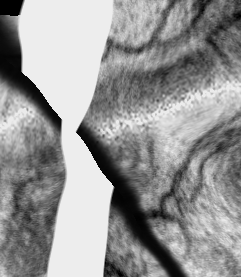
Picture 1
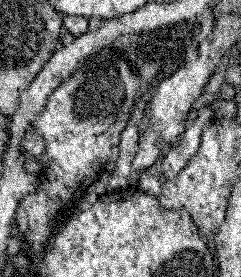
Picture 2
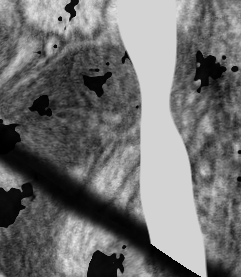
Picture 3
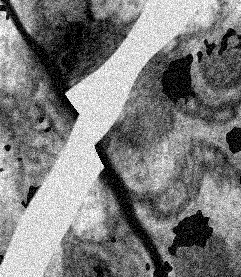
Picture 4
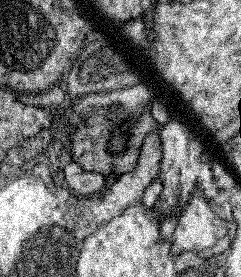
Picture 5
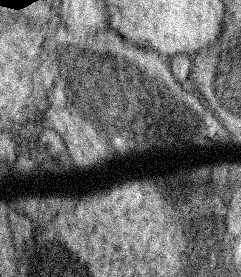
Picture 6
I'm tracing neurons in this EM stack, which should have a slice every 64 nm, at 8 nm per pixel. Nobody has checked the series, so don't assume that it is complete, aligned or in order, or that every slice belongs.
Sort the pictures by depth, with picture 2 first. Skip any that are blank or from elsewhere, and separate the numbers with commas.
2, 1, 6, 3, 4, 5

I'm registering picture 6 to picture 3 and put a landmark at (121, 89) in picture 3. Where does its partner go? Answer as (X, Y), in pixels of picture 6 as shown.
(108, 107)

